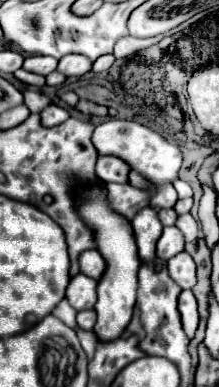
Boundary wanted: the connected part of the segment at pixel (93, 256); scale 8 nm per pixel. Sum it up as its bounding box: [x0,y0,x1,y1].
[79,249,105,279]

